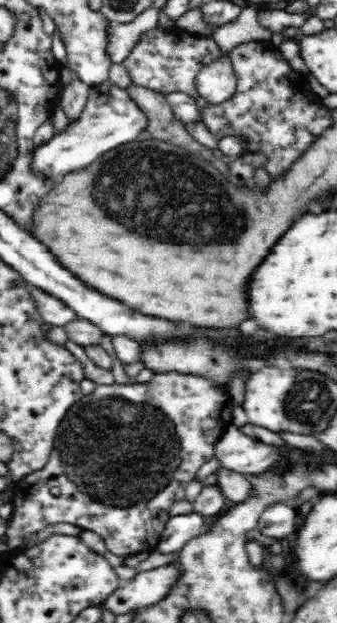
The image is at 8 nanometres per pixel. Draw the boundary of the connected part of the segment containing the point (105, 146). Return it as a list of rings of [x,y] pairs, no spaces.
[[[107,80],[89,86],[89,95],[81,117],[71,121],[62,134],[55,135],[31,153],[30,168],[37,176],[53,180],[55,176],[81,170],[99,156],[127,144],[149,128],[149,119],[127,90]]]

